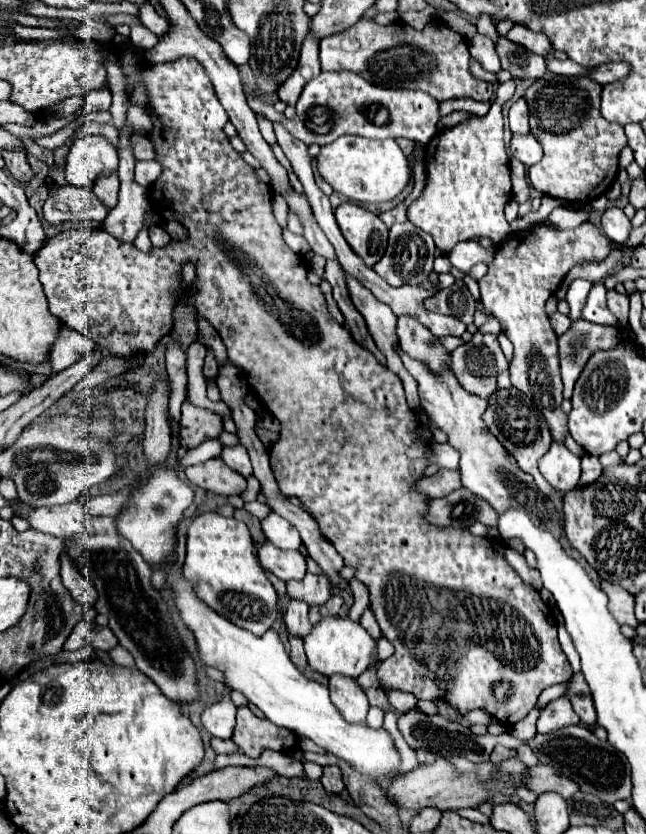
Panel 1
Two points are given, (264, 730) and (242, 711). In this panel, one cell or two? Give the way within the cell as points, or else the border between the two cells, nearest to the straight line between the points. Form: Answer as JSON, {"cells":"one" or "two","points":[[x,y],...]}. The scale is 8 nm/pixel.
{"cells":"one","points":[[250,725]]}

